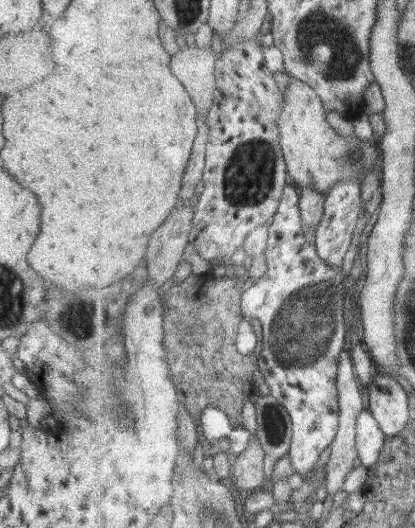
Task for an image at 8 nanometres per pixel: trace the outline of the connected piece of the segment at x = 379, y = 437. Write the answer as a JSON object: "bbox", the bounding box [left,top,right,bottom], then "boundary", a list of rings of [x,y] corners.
{"bbox":[358,409,393,467],"boundary":[[[370,409],[359,418],[358,439],[361,463],[367,467],[375,466],[382,460],[386,443],[393,440]]]}

